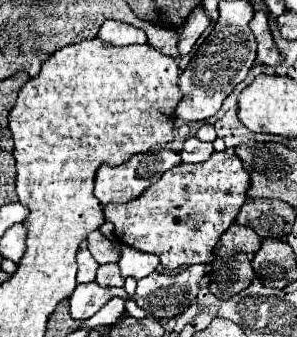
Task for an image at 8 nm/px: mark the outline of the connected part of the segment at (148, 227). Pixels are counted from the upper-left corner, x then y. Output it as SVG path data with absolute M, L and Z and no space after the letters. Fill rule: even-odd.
M214 151L212 157L204 163L180 163L174 169L166 171L154 185L150 185L140 197L122 203L122 205L106 205L104 217L106 221L114 223L114 235L128 247L138 251L154 253L160 257L162 265L168 269L190 267L196 263L212 261L212 249L220 235L234 223L236 213L240 211L242 203L246 201L246 189L250 185L248 173L242 167L242 161L234 153Z

